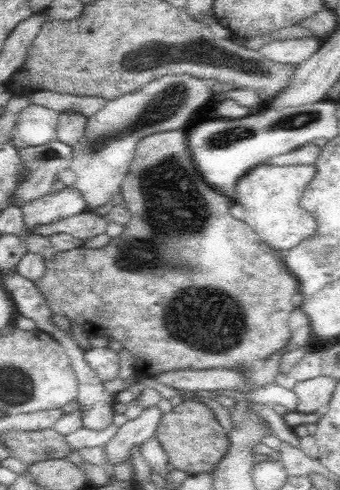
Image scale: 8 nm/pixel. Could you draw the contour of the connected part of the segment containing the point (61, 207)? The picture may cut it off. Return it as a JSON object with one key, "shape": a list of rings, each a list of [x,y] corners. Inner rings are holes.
{"shape":[[[58,185],[55,190],[31,200],[32,204],[21,206],[24,228],[33,233],[33,227],[54,223],[81,214],[87,210],[80,189]]]}

